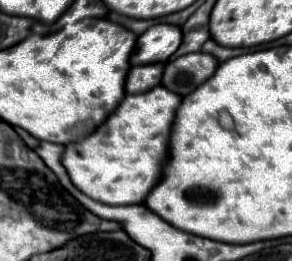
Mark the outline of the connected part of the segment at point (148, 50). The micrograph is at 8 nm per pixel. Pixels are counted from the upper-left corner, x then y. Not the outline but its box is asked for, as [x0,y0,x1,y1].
[131,24,181,66]

